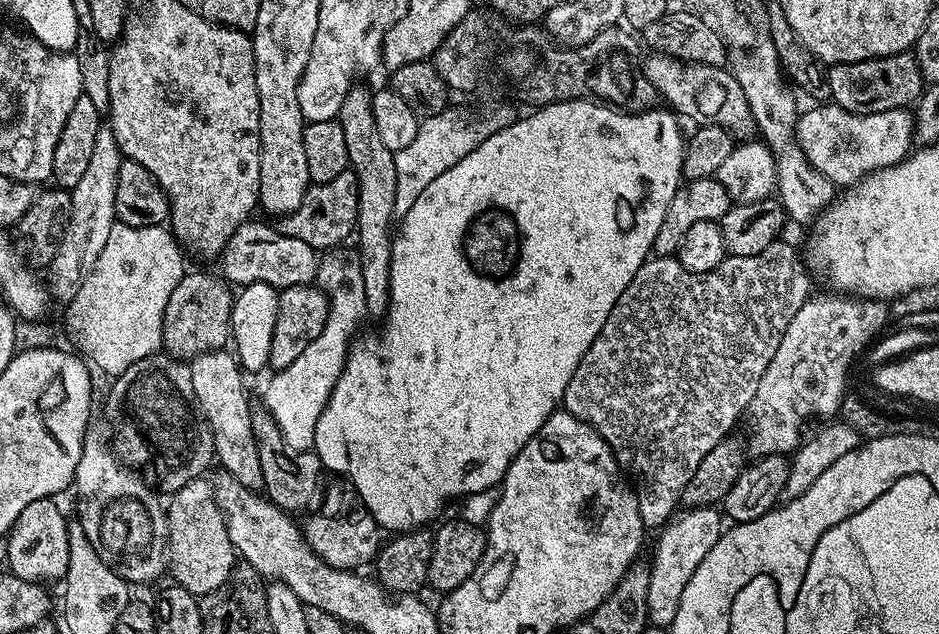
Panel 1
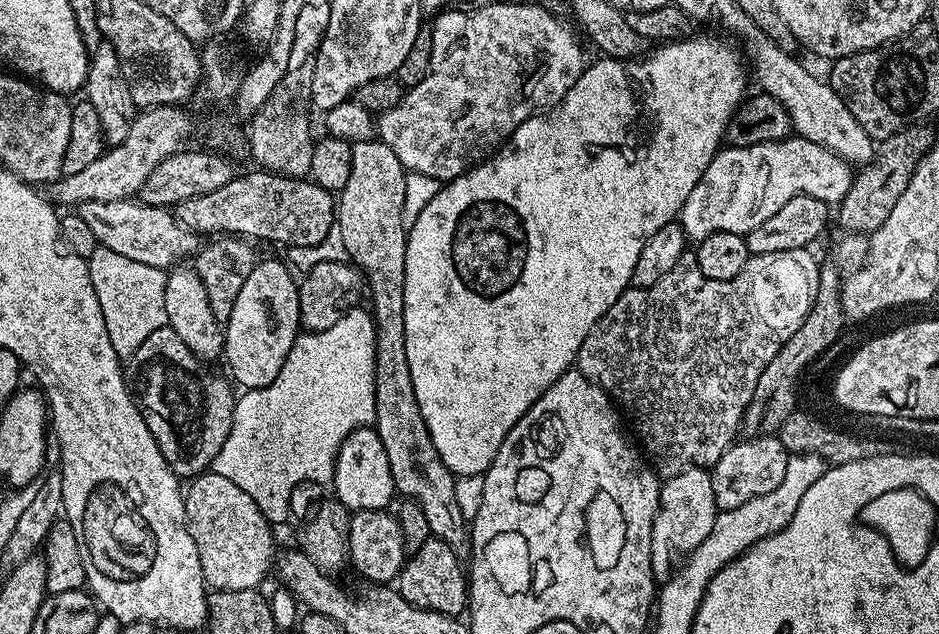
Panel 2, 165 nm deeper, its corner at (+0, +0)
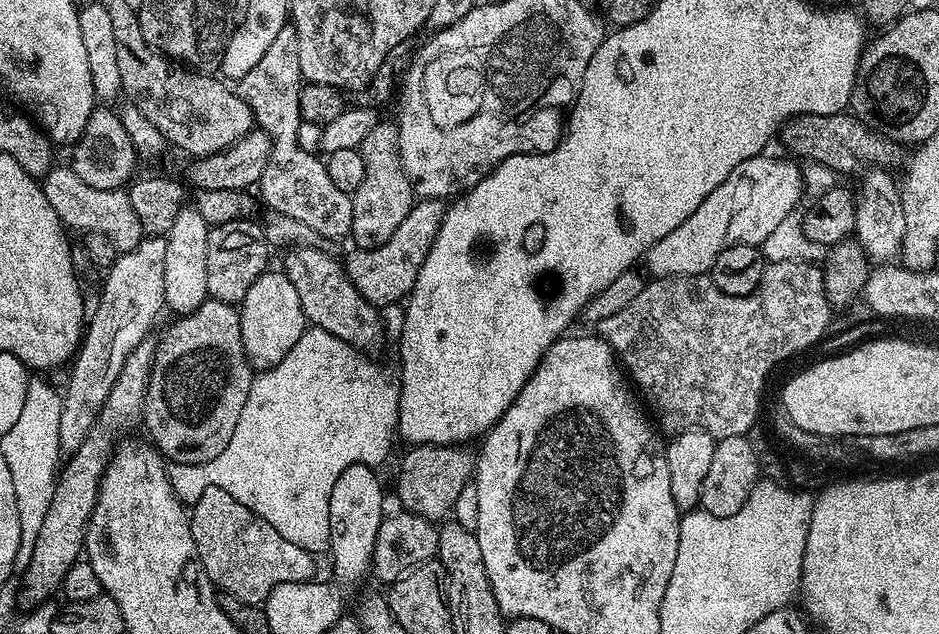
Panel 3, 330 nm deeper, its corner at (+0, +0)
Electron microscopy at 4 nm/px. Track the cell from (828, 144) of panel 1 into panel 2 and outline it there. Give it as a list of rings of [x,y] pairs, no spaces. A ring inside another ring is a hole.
[[[781,138],[763,144],[753,144],[751,147],[721,147],[712,157],[707,168],[703,169],[698,183],[693,186],[691,192],[687,193],[682,209],[682,217],[684,216],[682,228],[687,239],[699,242],[714,232],[745,234],[753,231],[759,225],[765,224],[772,214],[776,214],[786,202],[800,193],[827,202],[842,201],[850,191],[854,179],[854,172],[849,162],[823,144],[815,144],[814,141],[803,138],[793,139]]]

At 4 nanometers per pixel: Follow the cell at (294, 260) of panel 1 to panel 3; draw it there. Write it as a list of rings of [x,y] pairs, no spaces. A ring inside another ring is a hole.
[[[54,166],[44,177],[42,187],[46,194],[46,202],[54,206],[54,214],[64,224],[65,229],[81,228],[81,233],[101,232],[114,242],[117,253],[134,250],[146,236],[142,230],[142,222],[138,222],[138,214],[134,214],[134,206],[130,206],[127,191],[115,188],[114,190],[98,190],[94,186],[86,186],[78,174],[74,174],[71,167]]]

